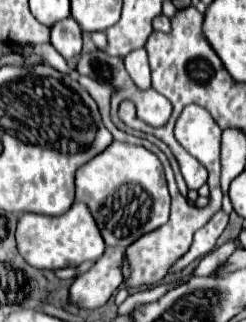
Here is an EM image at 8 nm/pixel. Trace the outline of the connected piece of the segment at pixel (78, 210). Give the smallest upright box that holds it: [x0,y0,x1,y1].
[16,203,106,269]

